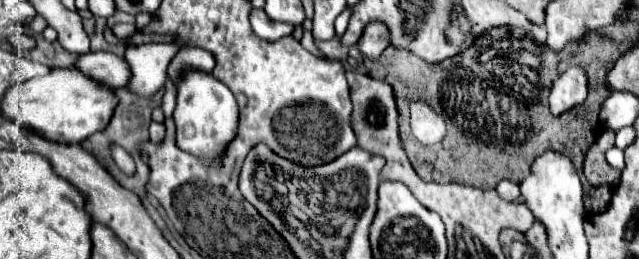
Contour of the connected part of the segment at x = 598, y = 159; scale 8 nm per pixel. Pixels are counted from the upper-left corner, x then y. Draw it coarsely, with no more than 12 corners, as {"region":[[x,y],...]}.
{"region":[[605,130],[587,150],[583,174],[591,186],[619,182],[611,168],[605,152],[615,132]]}

